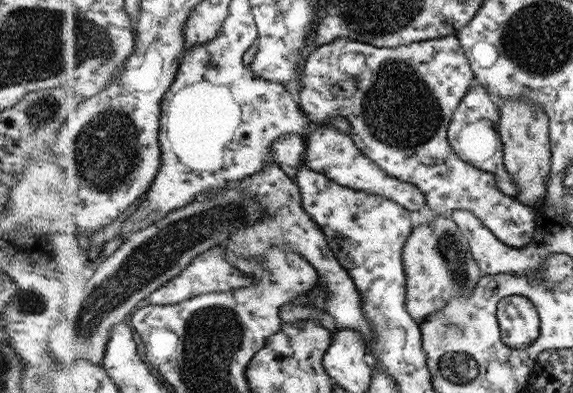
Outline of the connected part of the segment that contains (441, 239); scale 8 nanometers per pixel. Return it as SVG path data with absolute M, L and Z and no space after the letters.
M438 214L429 223L418 225L412 228L412 231L403 245L402 266L406 273L406 312L420 325L432 316L432 313L444 309L452 299L460 296L468 299L470 293L476 291L476 285L482 279L483 273L479 269L479 263L471 254L467 239L454 219L448 219Z

